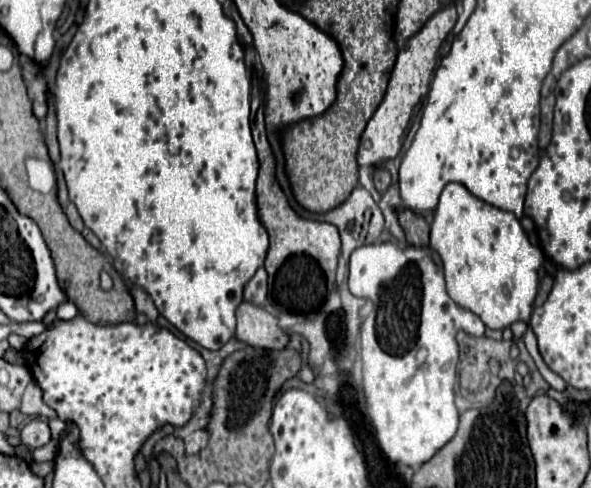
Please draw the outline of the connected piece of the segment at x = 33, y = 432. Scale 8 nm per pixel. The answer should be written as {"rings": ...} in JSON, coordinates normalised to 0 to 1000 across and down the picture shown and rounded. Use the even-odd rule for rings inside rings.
{"rings":[[[52,861],[39,881],[36,881],[36,906],[49,918],[69,918],[86,902],[86,881],[76,861]]]}

